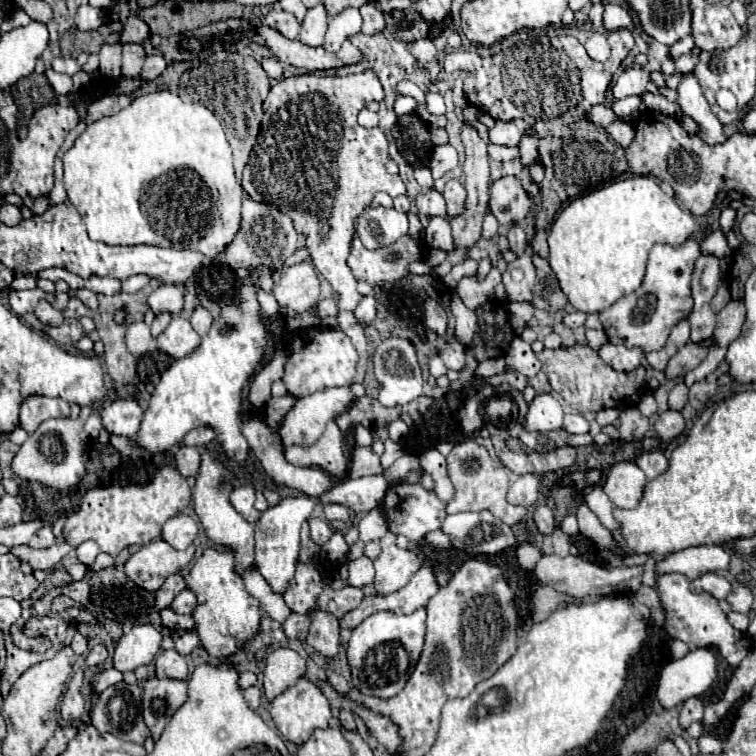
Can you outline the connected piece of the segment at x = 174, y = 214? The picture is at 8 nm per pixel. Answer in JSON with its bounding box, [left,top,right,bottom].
[63,90,243,256]

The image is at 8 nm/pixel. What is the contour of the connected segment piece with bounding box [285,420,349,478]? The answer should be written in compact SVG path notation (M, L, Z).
M331 420L327 424L323 436L313 446L285 448L285 458L293 466L303 466L303 468L319 466L335 478L347 476L349 458L343 454L343 436L341 436L335 420Z

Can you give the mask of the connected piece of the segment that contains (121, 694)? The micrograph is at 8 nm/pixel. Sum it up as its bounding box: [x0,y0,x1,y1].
[91,682,151,744]

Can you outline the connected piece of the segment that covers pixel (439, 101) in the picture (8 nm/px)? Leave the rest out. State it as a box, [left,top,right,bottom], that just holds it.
[427,94,445,114]

